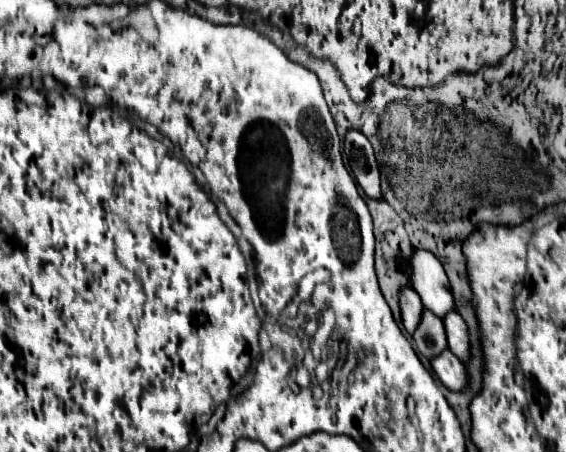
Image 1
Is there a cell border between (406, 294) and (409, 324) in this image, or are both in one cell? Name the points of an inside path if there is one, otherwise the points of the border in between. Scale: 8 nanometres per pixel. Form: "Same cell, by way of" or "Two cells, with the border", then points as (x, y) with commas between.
Same cell, by way of (411, 309)

